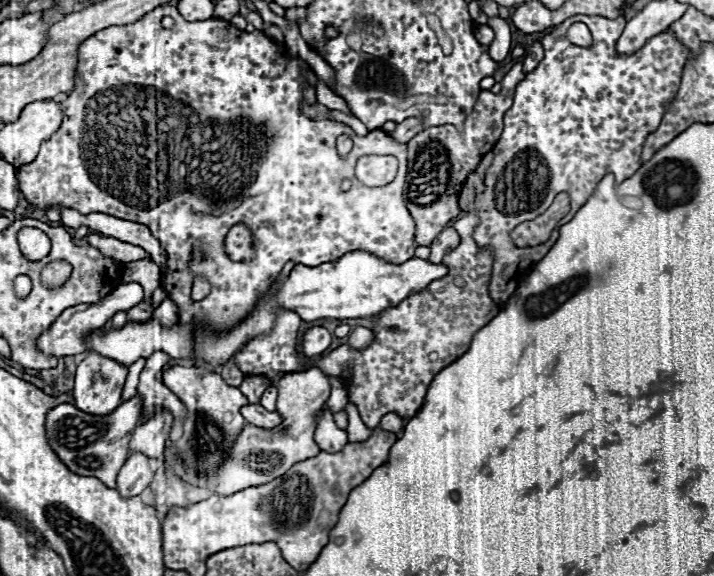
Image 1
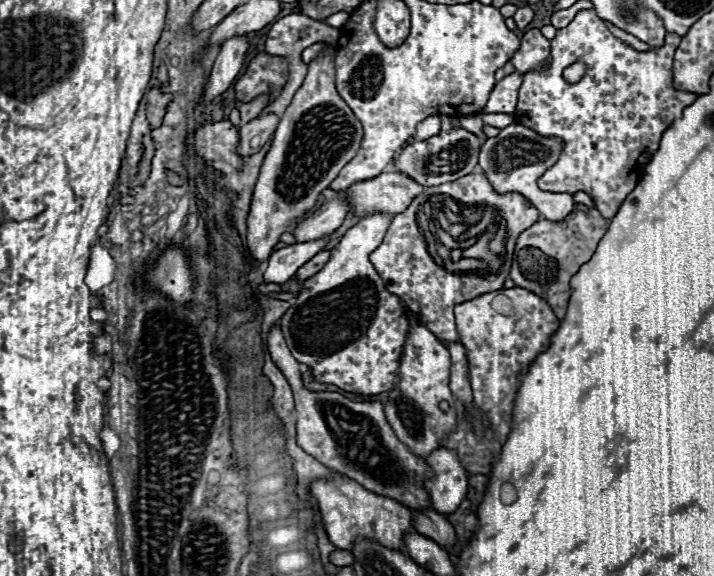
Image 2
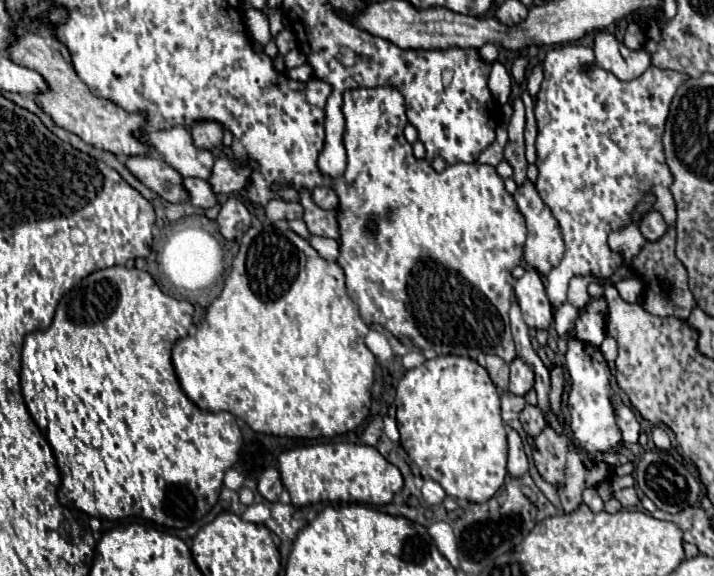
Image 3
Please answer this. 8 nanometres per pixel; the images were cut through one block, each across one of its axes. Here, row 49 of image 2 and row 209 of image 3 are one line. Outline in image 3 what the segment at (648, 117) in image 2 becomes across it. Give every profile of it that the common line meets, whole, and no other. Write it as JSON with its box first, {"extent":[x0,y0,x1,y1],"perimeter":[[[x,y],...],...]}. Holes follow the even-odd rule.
{"extent":[534,44,688,308],"perimeter":[[[570,44],[550,50],[542,66],[544,66],[544,80],[538,92],[538,102],[534,106],[534,114],[538,122],[536,190],[540,198],[546,202],[546,206],[552,210],[554,218],[558,220],[566,244],[564,258],[546,276],[548,298],[552,306],[558,308],[562,302],[566,302],[568,282],[572,276],[590,276],[590,274],[610,276],[622,264],[622,256],[608,248],[606,238],[612,230],[628,224],[634,206],[642,200],[642,196],[648,190],[656,194],[654,210],[662,212],[666,224],[676,222],[676,202],[670,192],[674,176],[664,158],[662,134],[670,112],[670,102],[676,90],[688,80],[688,76],[674,70],[660,70],[650,66],[640,78],[622,82],[612,72],[600,68],[594,62],[592,48],[570,46]],[[582,64],[590,64],[592,70],[584,74],[580,70]]]}

